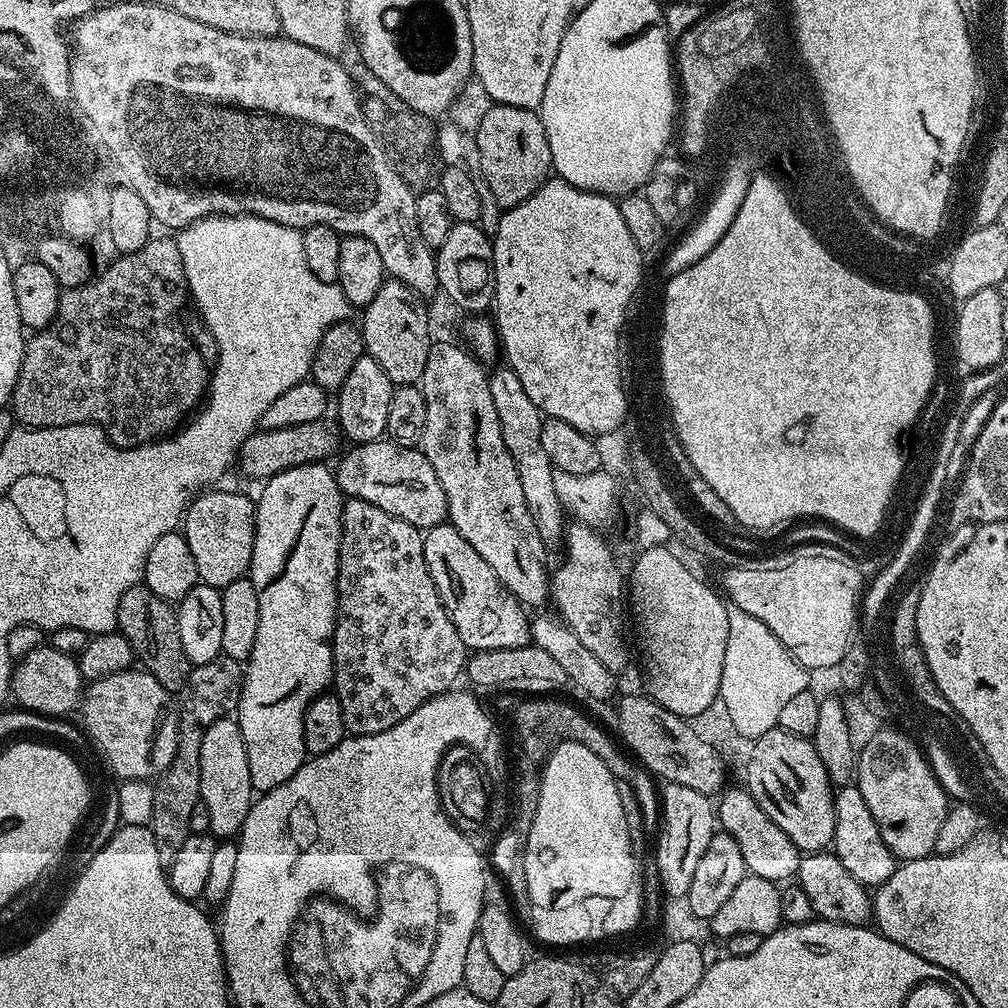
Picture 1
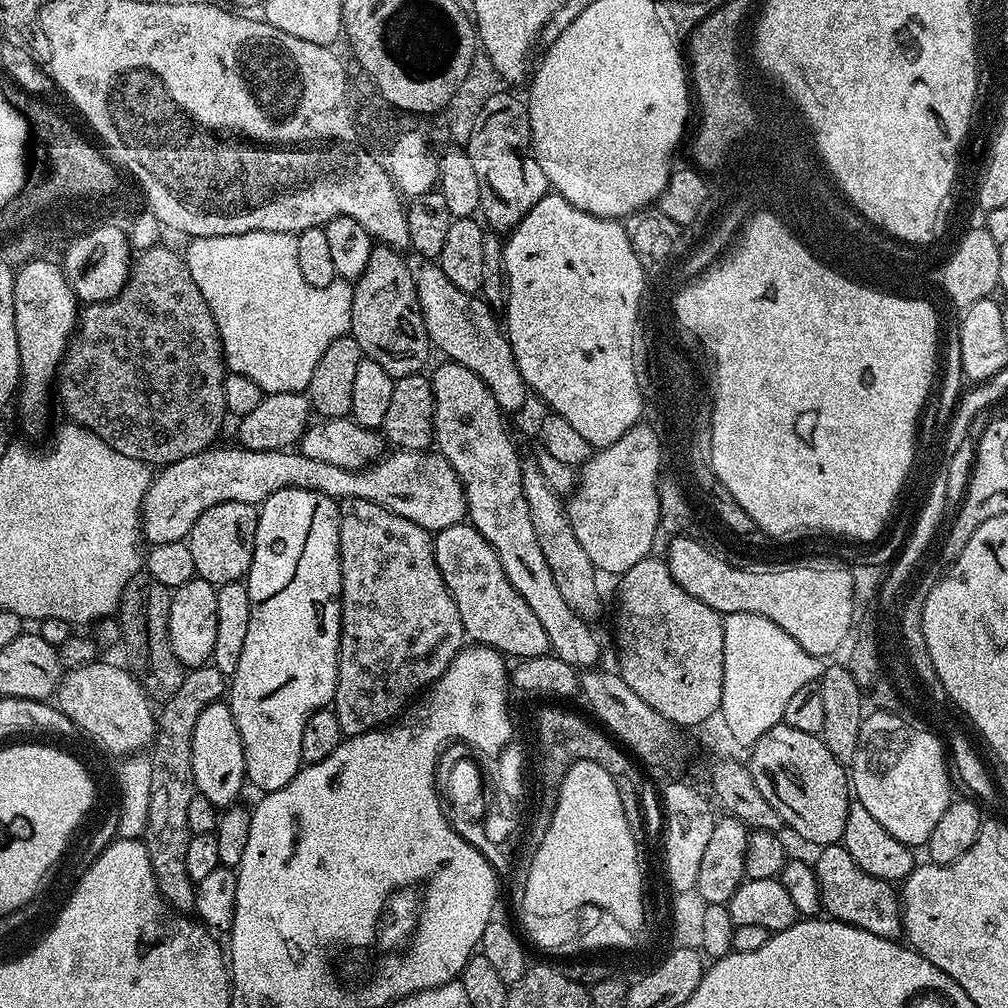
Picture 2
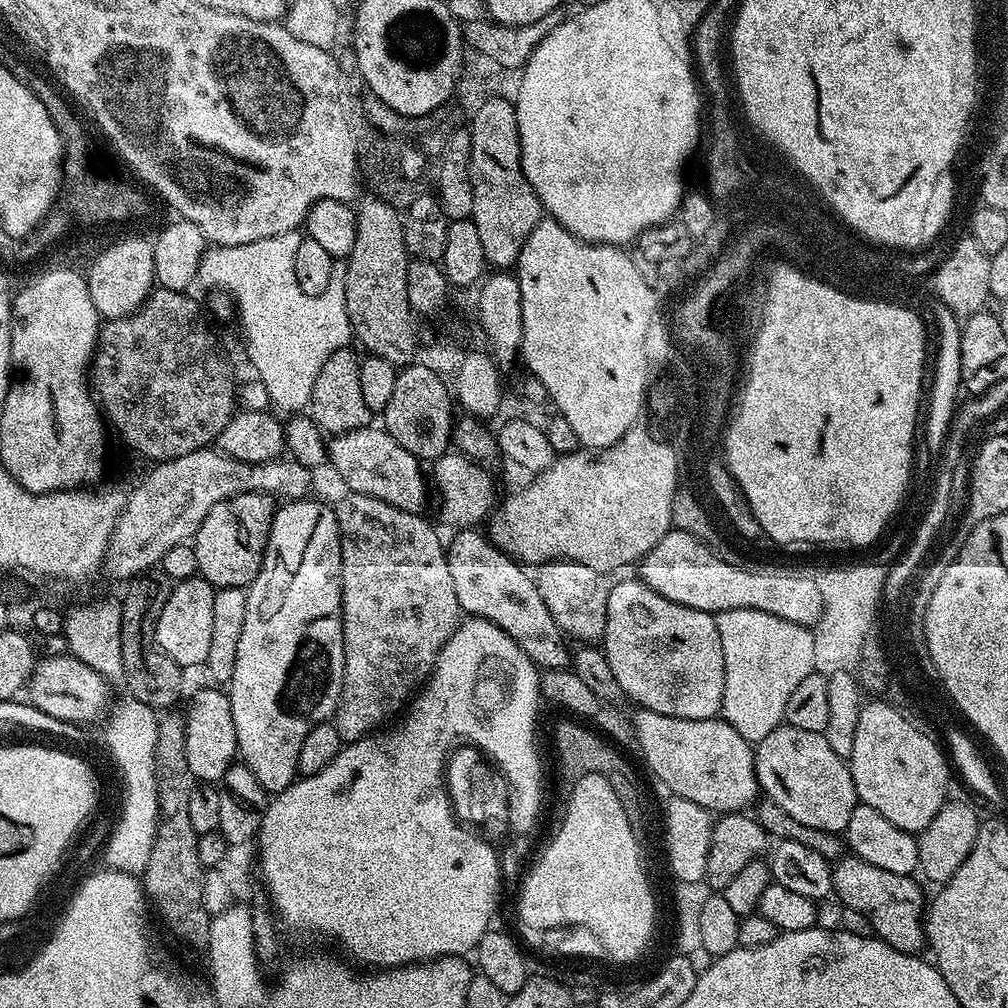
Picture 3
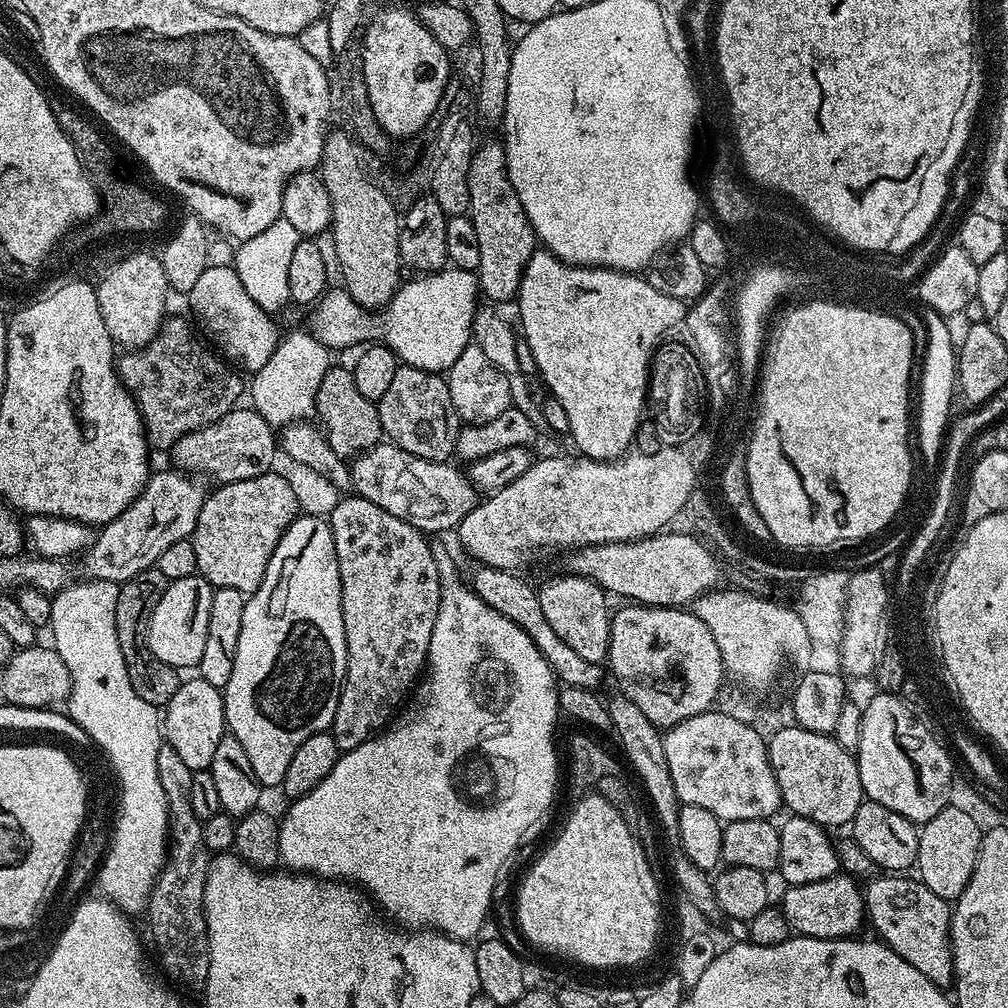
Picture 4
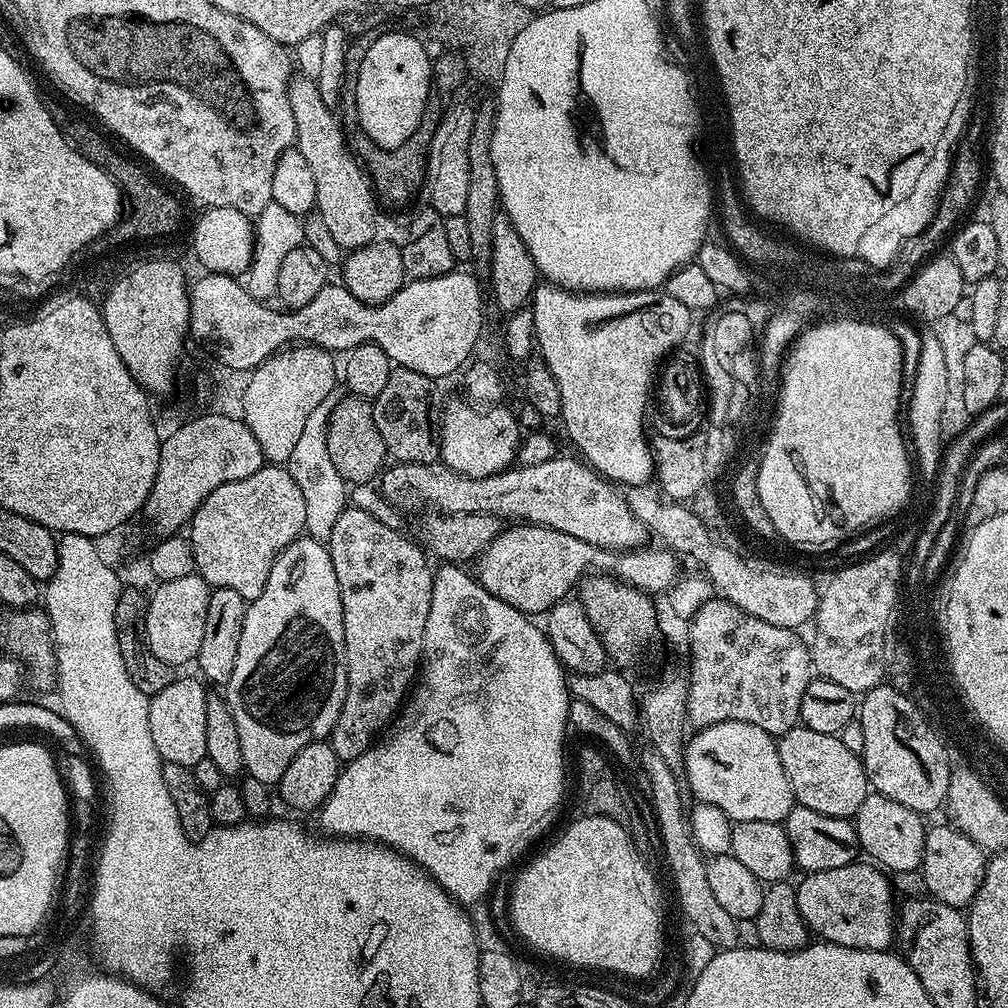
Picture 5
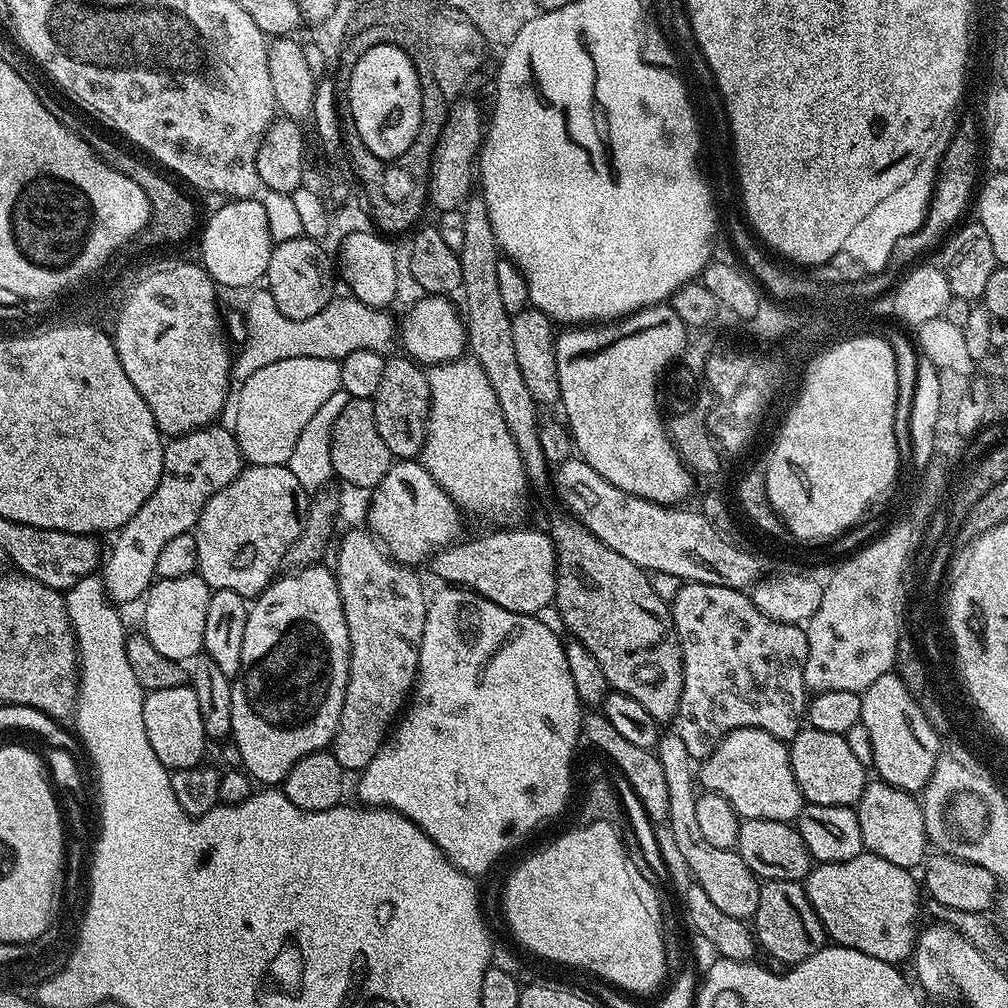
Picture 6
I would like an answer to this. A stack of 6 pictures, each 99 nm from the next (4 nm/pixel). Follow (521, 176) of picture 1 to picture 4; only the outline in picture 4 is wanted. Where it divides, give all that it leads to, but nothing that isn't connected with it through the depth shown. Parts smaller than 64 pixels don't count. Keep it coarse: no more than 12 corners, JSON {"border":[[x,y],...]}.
{"border":[[504,145],[472,153],[479,291],[515,301],[535,230]]}

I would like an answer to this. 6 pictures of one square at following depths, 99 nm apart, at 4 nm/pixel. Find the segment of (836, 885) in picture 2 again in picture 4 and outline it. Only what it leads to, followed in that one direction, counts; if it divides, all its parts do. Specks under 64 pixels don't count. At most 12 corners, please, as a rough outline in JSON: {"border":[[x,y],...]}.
{"border":[[919,878],[863,885],[875,935],[947,989],[952,909]]}

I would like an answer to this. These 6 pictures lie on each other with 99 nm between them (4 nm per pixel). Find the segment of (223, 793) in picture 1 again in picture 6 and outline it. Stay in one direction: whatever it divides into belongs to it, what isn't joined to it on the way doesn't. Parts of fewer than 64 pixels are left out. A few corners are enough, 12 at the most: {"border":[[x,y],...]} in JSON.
{"border":[[187,683],[148,692],[146,738],[164,768],[194,768],[206,737]]}

